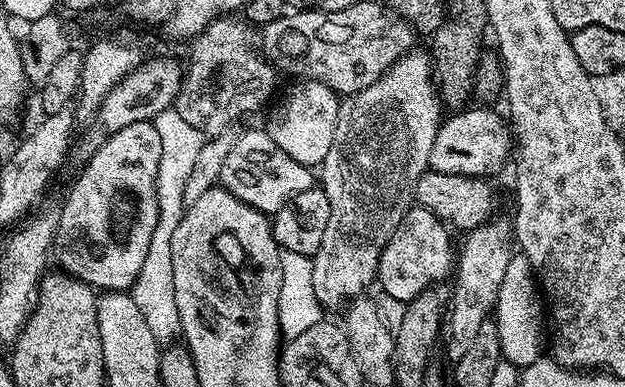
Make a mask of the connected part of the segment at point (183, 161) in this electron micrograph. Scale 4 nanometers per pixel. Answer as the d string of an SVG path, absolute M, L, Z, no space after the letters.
M174 108L161 112L153 121L157 136L161 136L161 164L155 181L159 215L157 226L153 228L153 238L149 240L149 252L145 252L145 264L141 264L141 272L135 277L129 293L137 308L141 308L141 316L145 316L149 332L153 332L155 338L166 340L180 333L177 296L173 292L173 232L177 232L177 224L181 224L183 219L185 183L197 161L197 152L201 152L205 136Z

